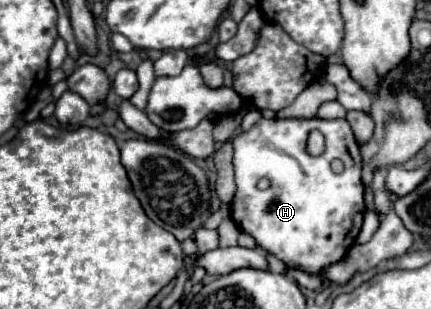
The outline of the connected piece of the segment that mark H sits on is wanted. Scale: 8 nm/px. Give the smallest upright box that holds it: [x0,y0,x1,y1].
[231,118,365,274]

